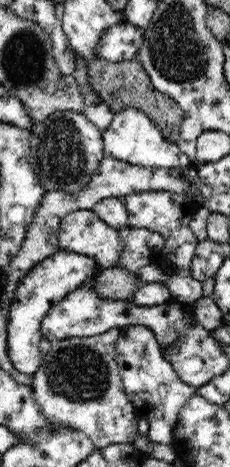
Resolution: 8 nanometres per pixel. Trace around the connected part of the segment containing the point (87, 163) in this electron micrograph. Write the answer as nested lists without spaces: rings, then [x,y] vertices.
[[[71,110],[56,111],[33,125],[31,155],[33,171],[46,191],[77,193],[96,174],[99,162],[106,155],[103,132],[87,119],[85,114]]]

